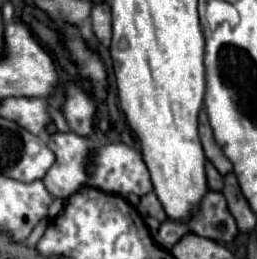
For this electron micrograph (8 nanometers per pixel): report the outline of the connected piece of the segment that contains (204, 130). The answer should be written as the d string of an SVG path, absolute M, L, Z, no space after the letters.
M204 111L200 113L200 141L202 141L208 161L220 171L220 175L228 175L232 171L232 165L226 159L226 155L222 153L220 145L214 141L214 135L212 135L212 129L210 129L210 123L208 123L208 117Z

